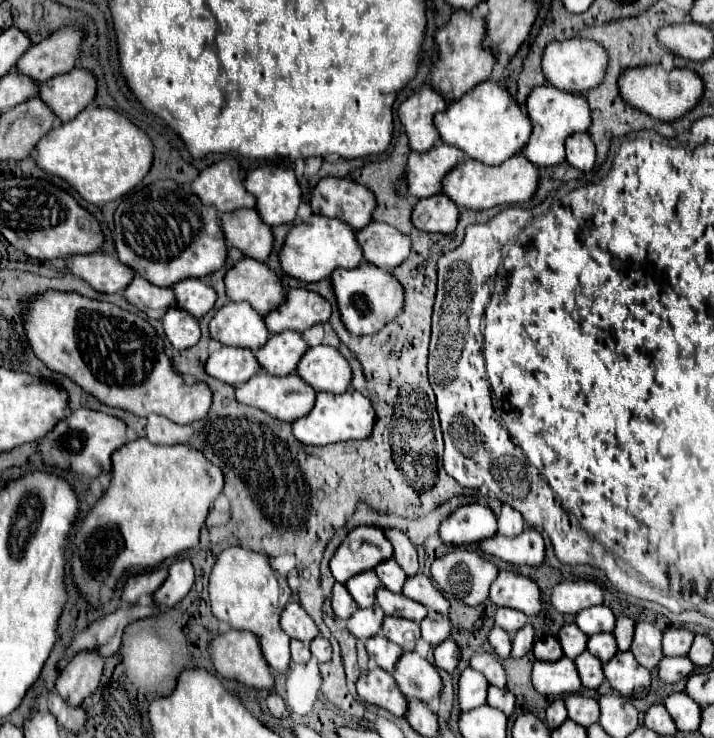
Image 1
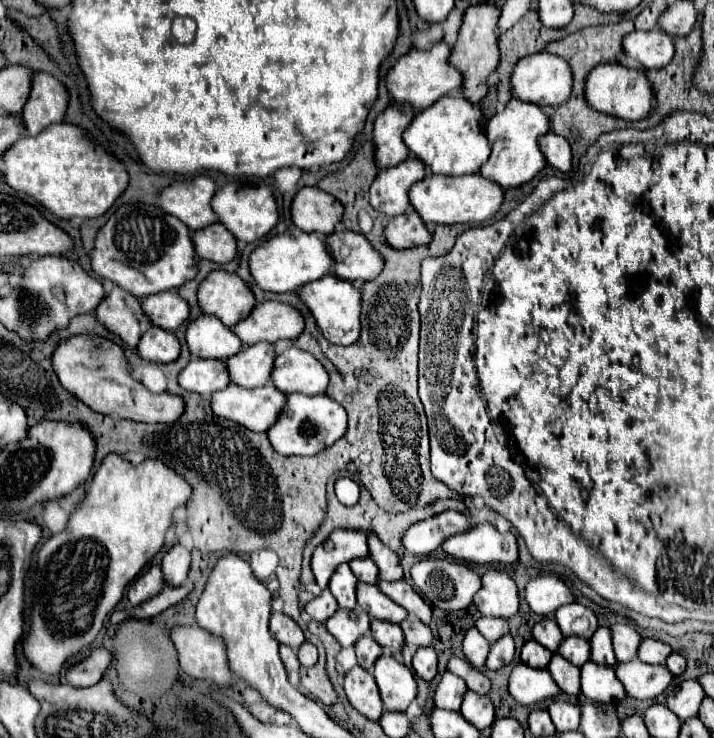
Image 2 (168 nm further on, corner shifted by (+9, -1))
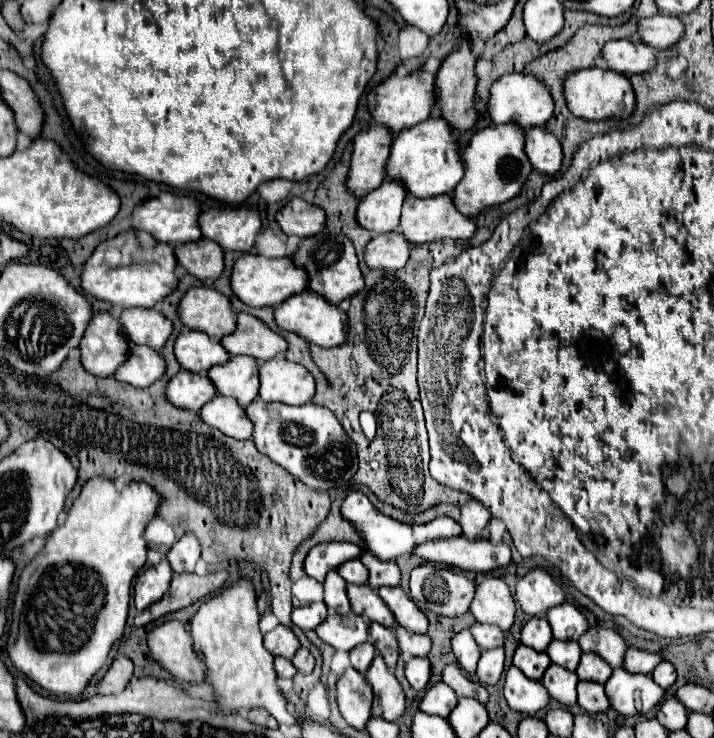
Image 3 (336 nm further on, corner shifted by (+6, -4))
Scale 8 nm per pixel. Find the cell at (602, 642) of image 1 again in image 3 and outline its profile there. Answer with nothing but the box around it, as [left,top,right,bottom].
[546,640,580,670]

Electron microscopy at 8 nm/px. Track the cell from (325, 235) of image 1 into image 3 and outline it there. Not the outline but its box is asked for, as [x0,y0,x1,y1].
[232,254,308,306]

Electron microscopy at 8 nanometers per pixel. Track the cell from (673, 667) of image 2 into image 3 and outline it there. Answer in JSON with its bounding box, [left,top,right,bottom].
[652,662,676,688]

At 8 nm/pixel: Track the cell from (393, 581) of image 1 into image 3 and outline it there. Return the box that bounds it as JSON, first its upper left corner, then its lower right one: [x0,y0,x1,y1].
[338,560,368,584]

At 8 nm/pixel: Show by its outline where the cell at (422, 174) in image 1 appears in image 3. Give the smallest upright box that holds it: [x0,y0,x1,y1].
[358,180,408,232]

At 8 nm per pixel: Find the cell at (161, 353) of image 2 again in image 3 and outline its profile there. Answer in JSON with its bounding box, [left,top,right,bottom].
[114,346,166,388]

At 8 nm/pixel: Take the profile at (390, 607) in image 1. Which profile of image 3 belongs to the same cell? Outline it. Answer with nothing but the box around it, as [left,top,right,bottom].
[348,584,396,628]

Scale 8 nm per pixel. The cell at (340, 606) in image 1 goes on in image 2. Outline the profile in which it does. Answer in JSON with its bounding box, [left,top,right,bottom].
[303,589,337,623]

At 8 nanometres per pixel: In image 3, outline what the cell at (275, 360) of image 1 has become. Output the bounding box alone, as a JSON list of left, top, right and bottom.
[208,356,260,406]

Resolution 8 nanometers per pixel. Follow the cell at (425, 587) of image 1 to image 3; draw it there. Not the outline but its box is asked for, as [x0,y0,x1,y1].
[378,586,428,634]

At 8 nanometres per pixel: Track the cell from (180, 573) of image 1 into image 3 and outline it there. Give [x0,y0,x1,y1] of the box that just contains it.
[168,534,200,574]

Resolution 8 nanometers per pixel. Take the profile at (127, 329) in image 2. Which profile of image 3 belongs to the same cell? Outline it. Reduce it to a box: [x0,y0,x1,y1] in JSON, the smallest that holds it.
[80,310,130,376]

